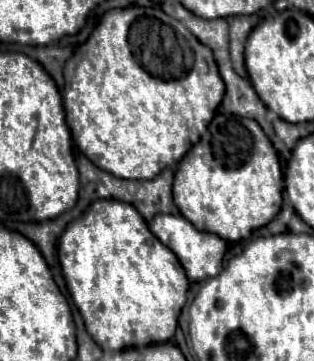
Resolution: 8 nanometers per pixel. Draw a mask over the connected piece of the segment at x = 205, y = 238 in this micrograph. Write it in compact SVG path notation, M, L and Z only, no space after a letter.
M156 215L152 221L150 221L150 231L170 249L178 255L186 275L190 281L198 283L206 277L214 277L220 273L220 267L222 267L222 259L224 259L224 253L226 253L226 243L218 237L218 235L212 235L212 233L204 233L204 231L198 231L190 221L186 221L182 215Z

